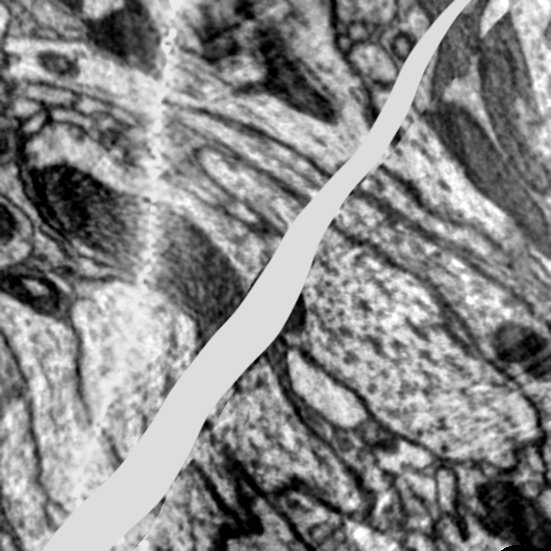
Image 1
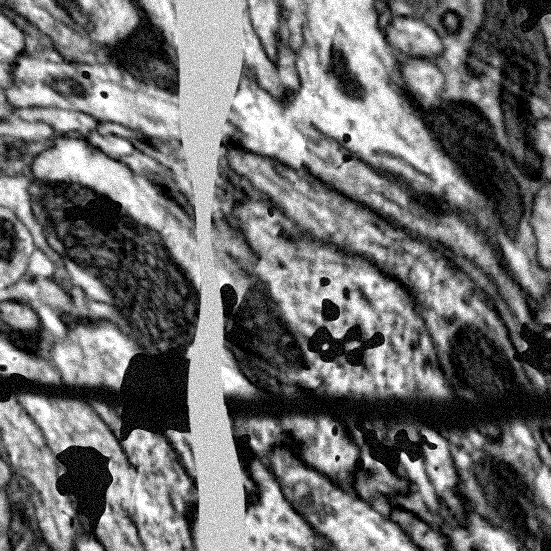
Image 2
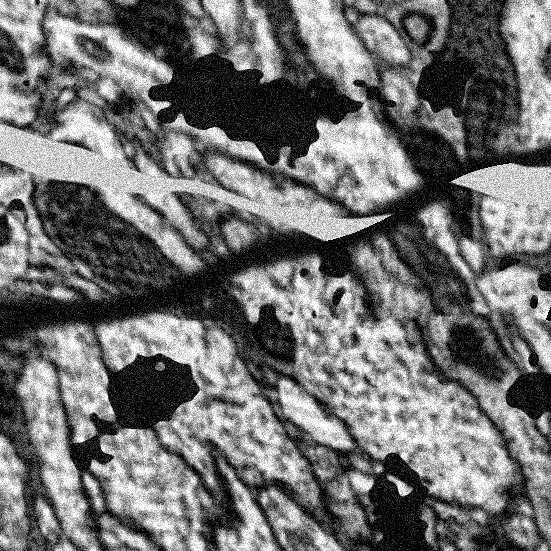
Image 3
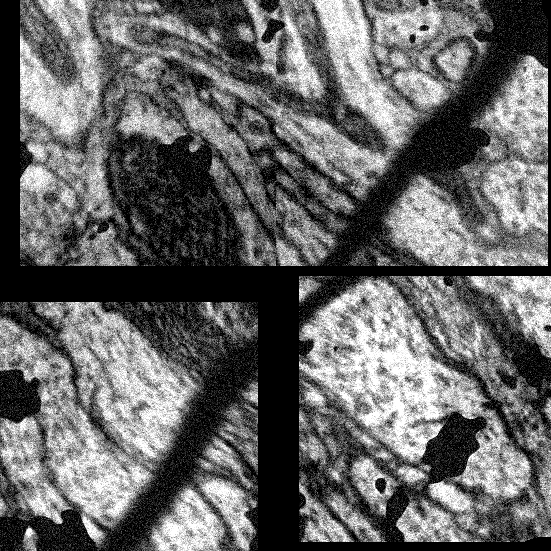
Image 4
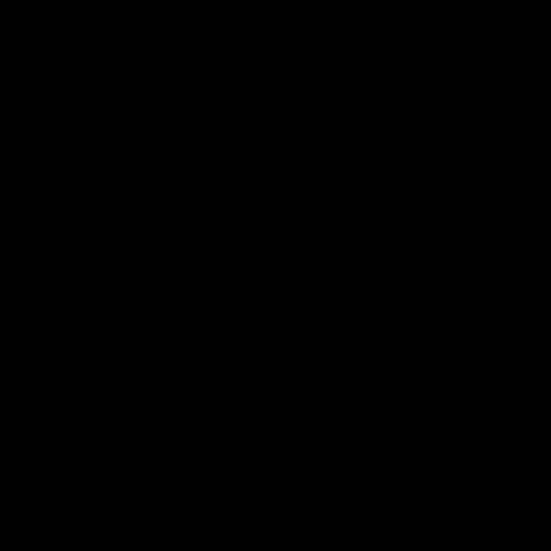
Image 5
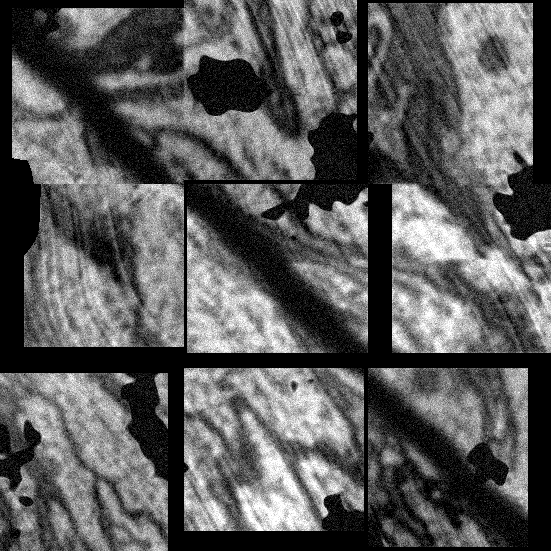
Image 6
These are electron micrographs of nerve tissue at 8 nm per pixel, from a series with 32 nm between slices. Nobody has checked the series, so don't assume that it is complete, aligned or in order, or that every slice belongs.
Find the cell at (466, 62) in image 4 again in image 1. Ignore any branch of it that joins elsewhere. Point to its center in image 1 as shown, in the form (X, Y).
(403, 47)

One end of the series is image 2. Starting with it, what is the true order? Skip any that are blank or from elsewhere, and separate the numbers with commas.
2, 1, 3, 6, 4

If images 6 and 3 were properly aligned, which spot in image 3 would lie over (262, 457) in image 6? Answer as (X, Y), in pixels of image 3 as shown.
(229, 488)

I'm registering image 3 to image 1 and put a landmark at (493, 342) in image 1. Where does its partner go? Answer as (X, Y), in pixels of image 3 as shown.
(442, 347)

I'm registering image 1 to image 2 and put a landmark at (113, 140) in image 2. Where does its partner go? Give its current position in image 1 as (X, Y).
(95, 118)

